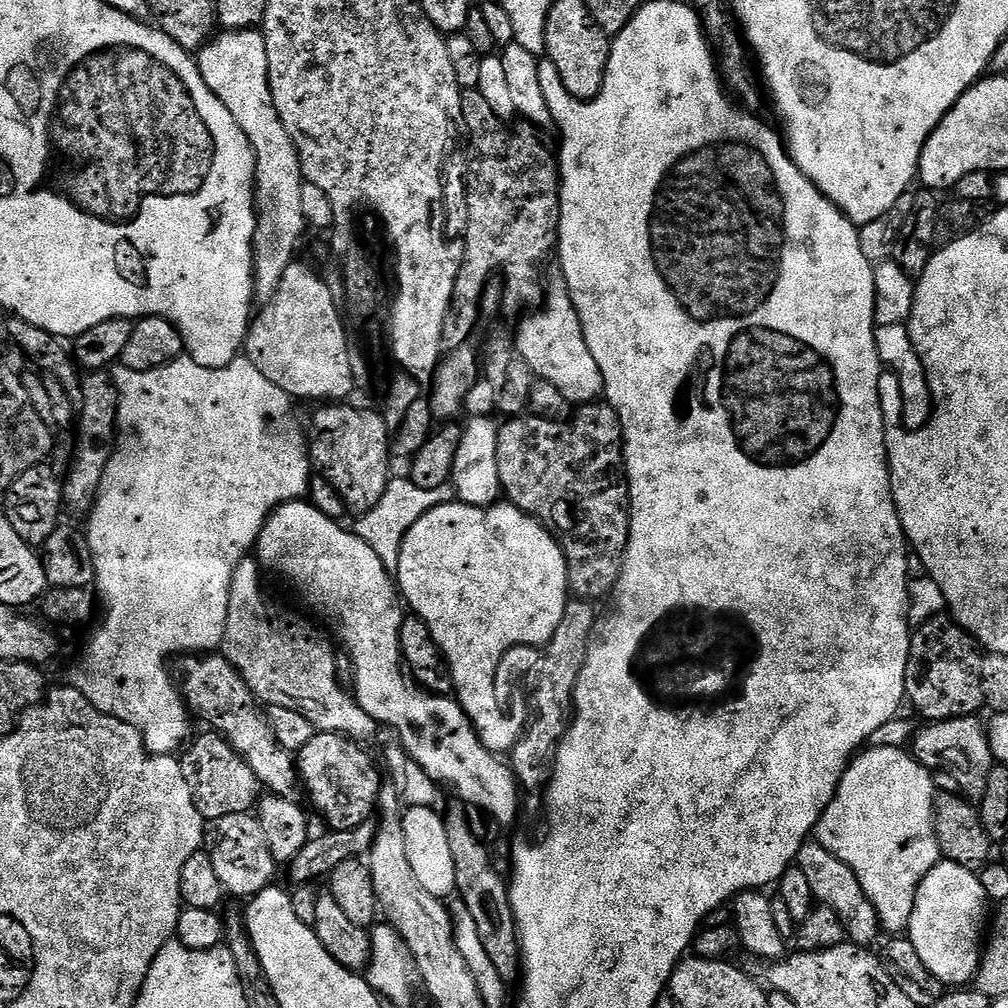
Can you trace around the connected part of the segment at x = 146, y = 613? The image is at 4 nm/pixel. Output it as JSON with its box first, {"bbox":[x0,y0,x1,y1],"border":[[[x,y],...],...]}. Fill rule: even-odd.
{"bbox":[74,354,310,756],"border":[[[182,354],[177,360],[149,372],[135,372],[123,366],[117,367],[114,379],[116,392],[120,396],[120,405],[116,411],[118,435],[112,449],[112,461],[106,466],[106,474],[102,478],[96,504],[87,517],[89,520],[88,528],[86,527],[88,545],[96,567],[94,588],[98,593],[99,603],[100,600],[104,603],[104,624],[97,626],[96,633],[88,644],[88,661],[85,662],[80,677],[74,680],[74,684],[99,712],[118,718],[139,730],[144,738],[144,747],[153,756],[170,756],[179,753],[182,745],[189,739],[190,713],[177,681],[176,684],[172,681],[172,676],[164,663],[171,656],[180,658],[185,654],[208,654],[223,645],[224,631],[228,625],[232,572],[255,549],[256,539],[264,529],[268,517],[280,505],[288,504],[291,500],[299,500],[309,491],[310,452],[305,445],[303,448],[299,444],[300,428],[296,425],[295,414],[292,413],[293,397],[288,396],[286,390],[274,386],[274,382],[270,382],[270,378],[266,378],[266,374],[258,370],[258,366],[248,361],[247,355],[237,356],[225,368],[207,368],[198,366],[191,356]]]}

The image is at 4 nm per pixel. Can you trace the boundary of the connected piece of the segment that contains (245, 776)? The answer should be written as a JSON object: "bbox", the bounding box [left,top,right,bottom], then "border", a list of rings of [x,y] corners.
{"bbox":[179,734,262,822],"border":[[[218,734],[207,735],[198,737],[196,741],[193,739],[187,745],[188,753],[186,748],[179,762],[196,809],[204,815],[205,821],[217,822],[230,814],[248,812],[261,799],[262,789],[255,774],[229,747],[227,740]]]}

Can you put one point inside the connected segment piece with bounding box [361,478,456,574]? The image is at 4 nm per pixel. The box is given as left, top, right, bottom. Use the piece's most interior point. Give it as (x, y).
(386, 526)

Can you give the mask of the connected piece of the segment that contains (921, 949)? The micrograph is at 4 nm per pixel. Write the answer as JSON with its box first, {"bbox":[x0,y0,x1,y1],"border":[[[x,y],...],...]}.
{"bbox":[906,860,988,988],"border":[[[949,860],[937,863],[919,884],[906,936],[941,984],[958,988],[975,979],[988,924],[986,906],[988,899],[979,875]]]}

